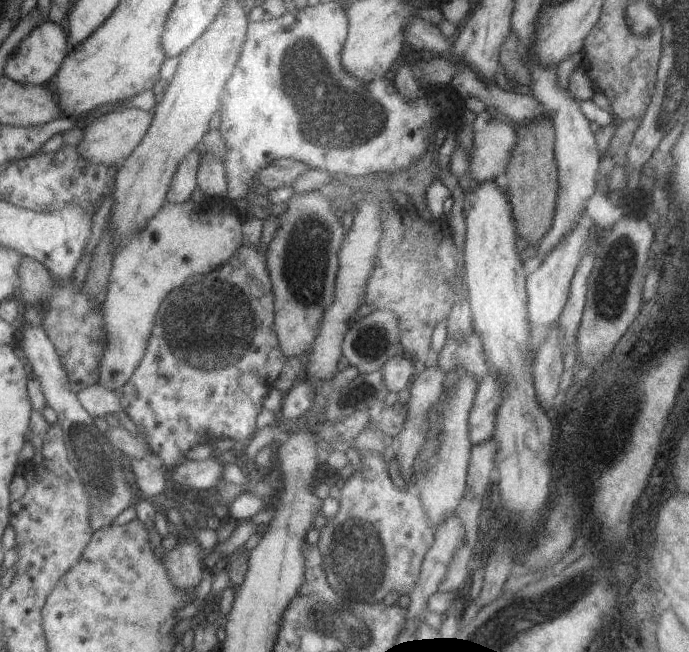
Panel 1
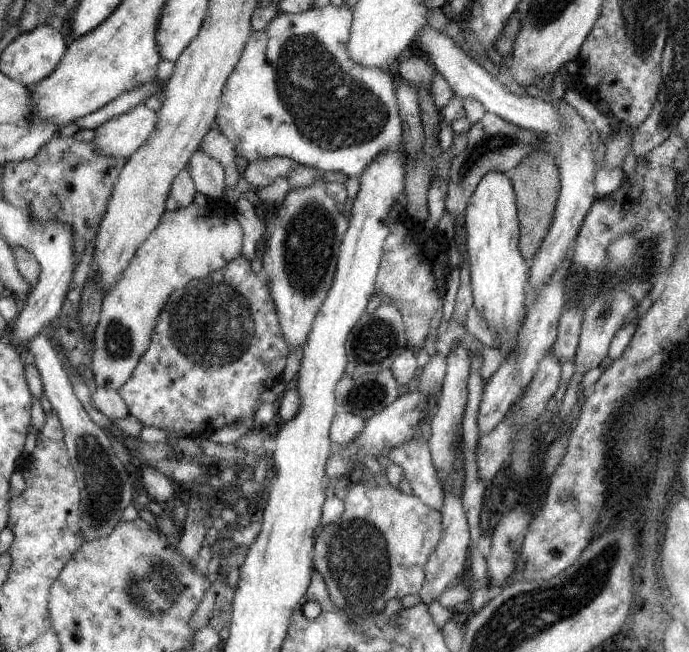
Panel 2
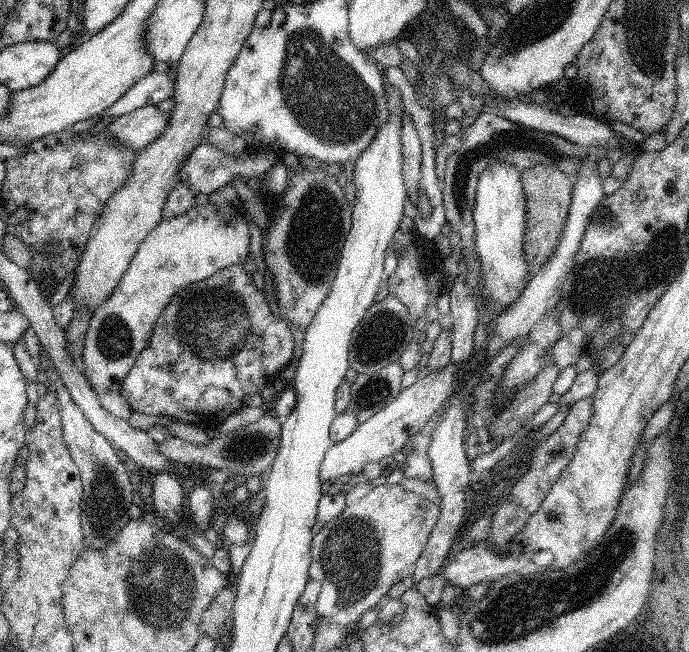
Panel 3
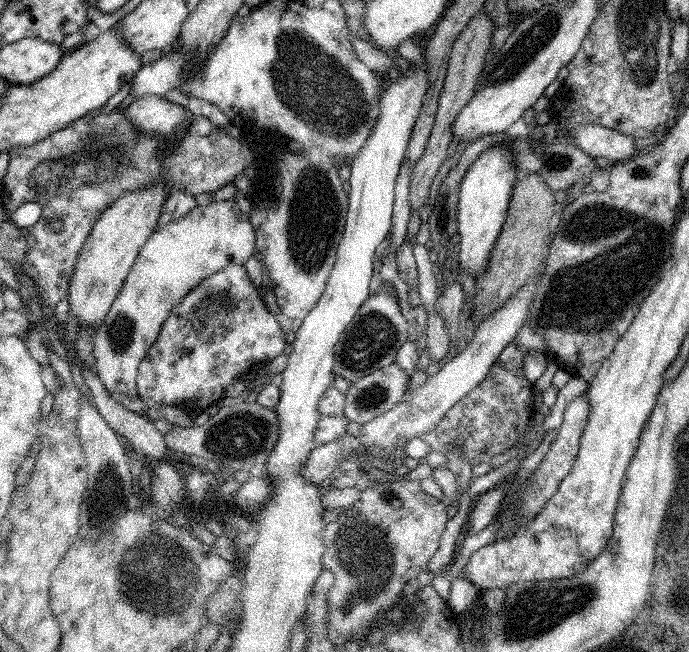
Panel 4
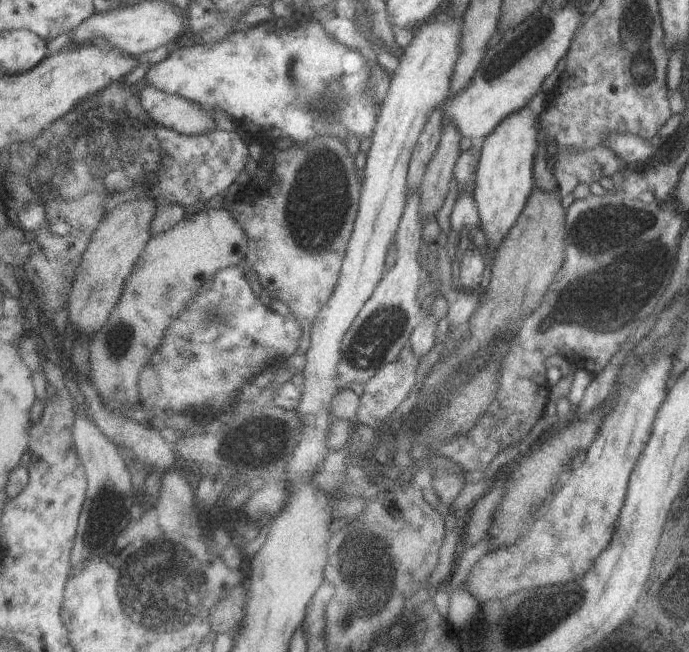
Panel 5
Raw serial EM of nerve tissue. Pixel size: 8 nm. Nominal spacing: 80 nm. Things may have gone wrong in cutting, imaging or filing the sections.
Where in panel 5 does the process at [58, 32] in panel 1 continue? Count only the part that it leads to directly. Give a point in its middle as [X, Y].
[18, 52]

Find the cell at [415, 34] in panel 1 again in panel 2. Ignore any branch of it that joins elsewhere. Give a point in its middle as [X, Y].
[467, 79]

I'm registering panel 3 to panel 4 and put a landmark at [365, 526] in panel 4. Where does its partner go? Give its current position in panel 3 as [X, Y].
[356, 531]

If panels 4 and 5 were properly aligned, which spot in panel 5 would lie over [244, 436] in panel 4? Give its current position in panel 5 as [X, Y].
[259, 441]

